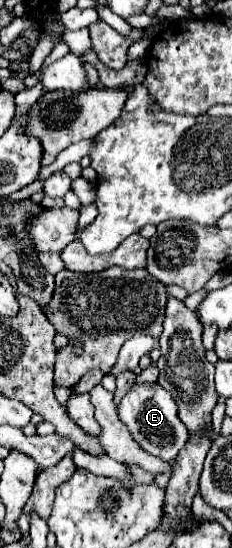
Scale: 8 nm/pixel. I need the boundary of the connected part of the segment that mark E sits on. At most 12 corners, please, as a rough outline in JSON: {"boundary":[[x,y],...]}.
{"boundary":[[133,384],[119,418],[145,452],[175,460],[189,440],[159,384]]}

